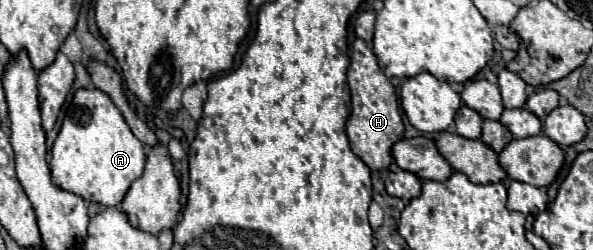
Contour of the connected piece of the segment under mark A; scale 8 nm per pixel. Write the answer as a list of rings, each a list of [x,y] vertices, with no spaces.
[[[78,89],[52,147],[52,183],[88,203],[116,207],[122,203],[130,183],[142,175],[144,165],[142,143],[132,135],[110,97],[100,89]]]

